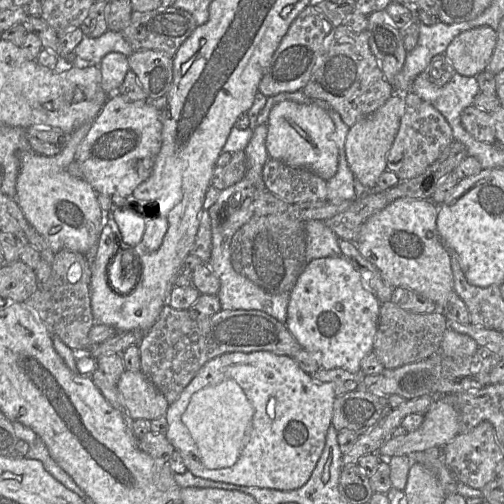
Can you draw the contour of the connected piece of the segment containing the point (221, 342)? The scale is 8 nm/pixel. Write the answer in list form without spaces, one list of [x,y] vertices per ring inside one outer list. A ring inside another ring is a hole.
[[[165,304],[154,325],[142,336],[138,349],[141,372],[170,404],[207,361],[221,354],[270,351],[293,356],[303,348],[286,324],[260,310],[221,310],[208,318],[194,320],[187,310],[176,310]]]

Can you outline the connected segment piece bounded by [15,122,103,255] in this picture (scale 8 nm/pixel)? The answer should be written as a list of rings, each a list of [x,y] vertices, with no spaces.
[[[93,122],[80,126],[70,134],[68,144],[55,156],[45,156],[34,151],[19,153],[19,171],[16,196],[28,223],[47,241],[56,254],[67,249],[85,255],[96,248],[103,228],[102,210],[97,192],[81,178],[71,176],[68,165],[75,160],[75,153],[88,134]]]

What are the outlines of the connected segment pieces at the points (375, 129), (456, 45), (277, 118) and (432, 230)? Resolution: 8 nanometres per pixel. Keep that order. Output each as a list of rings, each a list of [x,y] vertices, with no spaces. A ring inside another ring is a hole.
[[[394,93],[383,106],[356,122],[349,129],[345,142],[346,159],[355,178],[367,189],[376,188],[380,175],[387,170],[387,154],[399,131],[404,113],[404,95]]]
[[[489,26],[460,33],[448,45],[445,56],[460,75],[476,77],[484,71],[497,44],[497,34]]]
[[[285,100],[276,104],[267,123],[266,148],[270,158],[290,166],[306,168],[328,181],[337,172],[339,150],[335,142],[335,125],[325,109],[312,103]]]
[[[399,198],[363,224],[355,245],[359,252],[380,271],[382,278],[392,287],[410,289],[432,300],[438,309],[443,309],[448,296],[454,291],[453,272],[448,251],[437,229],[439,206],[429,199]]]

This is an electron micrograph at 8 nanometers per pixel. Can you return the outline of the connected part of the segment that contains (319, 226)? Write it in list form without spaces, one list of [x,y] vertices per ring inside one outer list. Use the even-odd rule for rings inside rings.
[[[308,220],[306,230],[306,261],[341,256],[338,236],[322,220]]]

